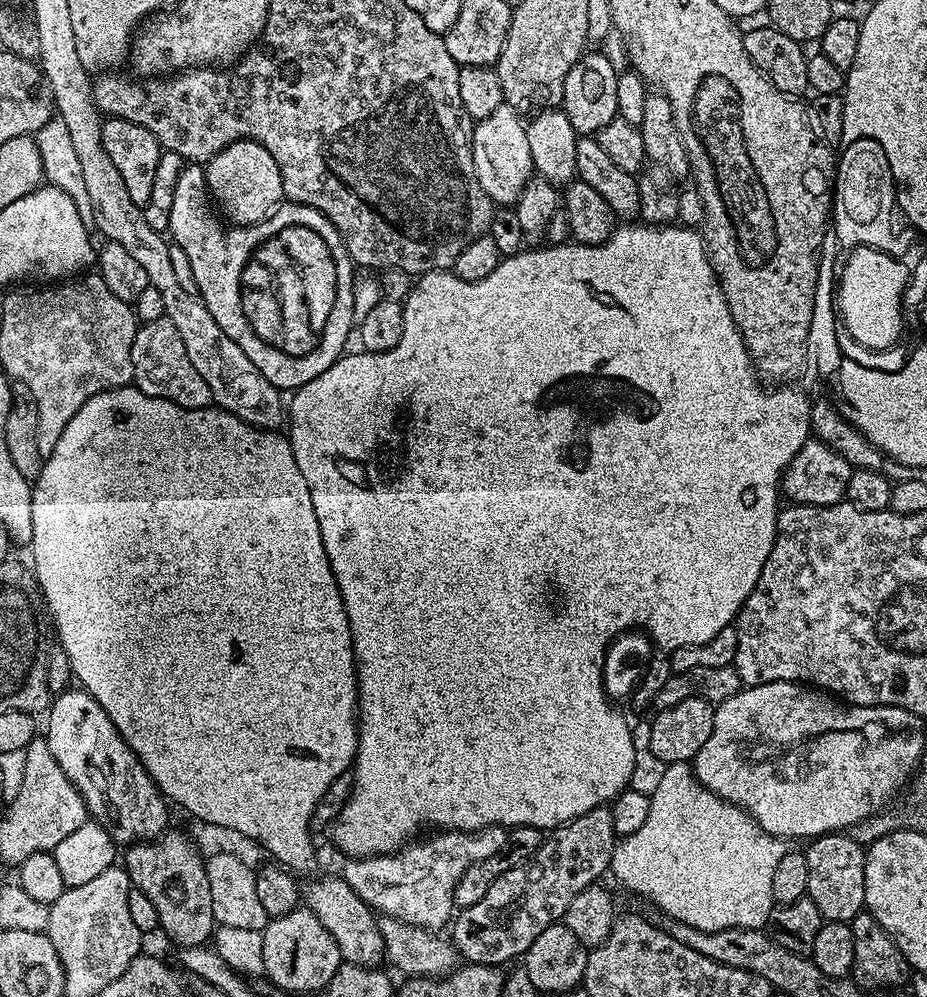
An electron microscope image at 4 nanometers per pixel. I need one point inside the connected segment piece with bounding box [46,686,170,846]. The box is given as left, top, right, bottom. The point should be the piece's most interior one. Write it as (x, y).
(120, 795)

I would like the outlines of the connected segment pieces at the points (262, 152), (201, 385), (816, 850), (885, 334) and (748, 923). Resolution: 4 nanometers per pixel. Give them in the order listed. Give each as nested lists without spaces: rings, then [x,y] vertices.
[[[236,140],[226,145],[203,165],[203,170],[209,197],[229,225],[257,224],[278,214],[281,204],[285,203],[278,162],[274,162],[274,154],[258,140]]]
[[[167,318],[143,322],[137,327],[132,347],[132,379],[147,396],[166,398],[183,408],[207,408],[214,400],[206,378],[194,370],[174,322]]]
[[[830,832],[826,836],[815,837],[806,848],[809,884],[807,895],[818,906],[818,910],[828,922],[850,922],[862,911],[865,911],[866,866],[864,865],[865,845],[851,840],[851,835]]]
[[[854,250],[850,256],[838,258],[850,258],[846,266],[838,268],[840,289],[832,296],[833,306],[842,310],[847,339],[858,346],[886,346],[894,340],[898,324],[902,324],[898,314],[898,300],[908,298],[908,292],[902,288],[906,278],[904,266],[886,266],[886,262],[870,250]]]
[[[691,763],[670,764],[663,769],[665,772],[656,780],[656,789],[650,792],[650,814],[646,818],[645,824],[634,830],[634,834],[623,837],[617,843],[614,854],[612,855],[611,875],[616,875],[621,884],[629,888],[636,896],[645,896],[651,907],[659,908],[664,915],[674,918],[678,922],[686,922],[686,926],[694,926],[698,930],[713,932],[714,930],[730,930],[731,928],[759,928],[763,929],[768,923],[774,907],[772,891],[770,886],[774,879],[774,870],[778,867],[778,862],[782,856],[790,851],[789,845],[781,837],[772,836],[758,823],[749,812],[743,808],[724,800],[721,796],[710,791],[705,784],[701,784],[696,778],[696,774]]]

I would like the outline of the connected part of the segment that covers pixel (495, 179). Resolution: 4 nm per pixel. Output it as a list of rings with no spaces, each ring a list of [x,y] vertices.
[[[506,103],[500,104],[498,110],[494,110],[494,114],[475,121],[472,130],[474,174],[478,174],[478,186],[486,190],[493,205],[515,205],[516,199],[522,194],[522,186],[526,186],[526,182],[534,174],[527,133],[528,129],[521,113]]]

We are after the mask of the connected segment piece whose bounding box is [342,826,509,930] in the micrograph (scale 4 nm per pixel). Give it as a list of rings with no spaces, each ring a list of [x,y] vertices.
[[[499,826],[477,832],[440,830],[428,834],[436,836],[409,842],[397,852],[345,859],[342,879],[350,886],[350,890],[354,890],[354,894],[358,894],[358,898],[362,898],[362,902],[371,909],[380,910],[379,913],[384,916],[392,916],[419,928],[440,930],[444,923],[447,925],[453,919],[452,895],[458,878],[462,878],[462,874],[466,874],[474,862],[482,862],[482,858],[498,854],[498,850],[506,846],[508,833],[509,829]]]

